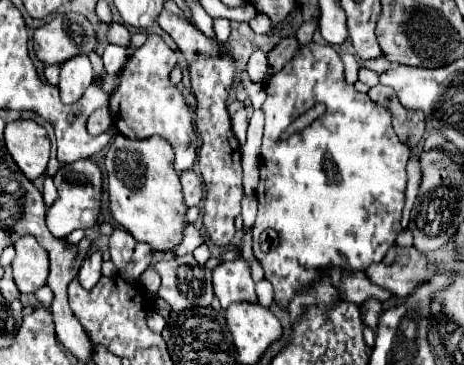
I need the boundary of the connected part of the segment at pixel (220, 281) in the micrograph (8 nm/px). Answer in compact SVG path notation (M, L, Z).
M241 257L235 261L225 261L213 269L213 289L223 309L235 301L257 301L251 267Z

